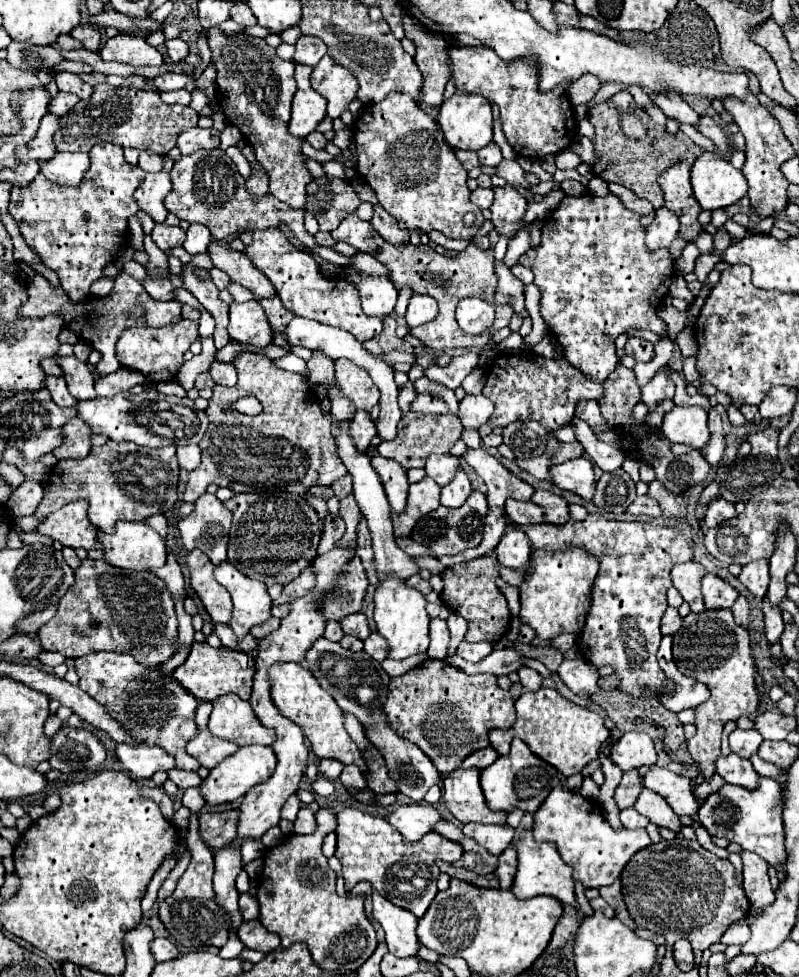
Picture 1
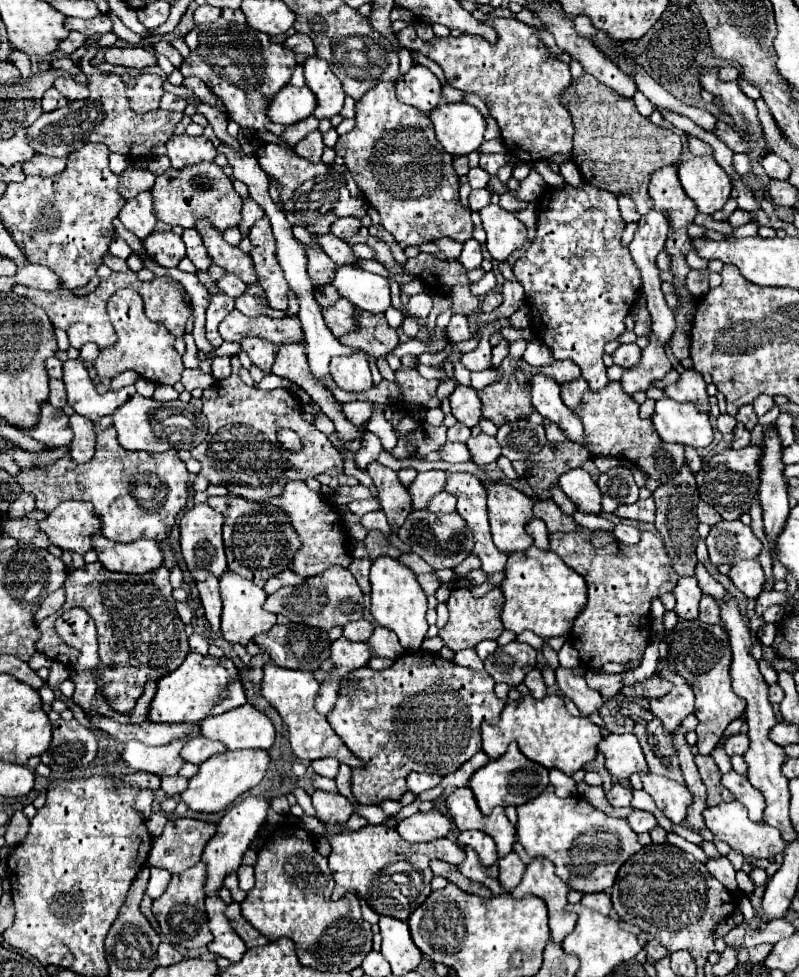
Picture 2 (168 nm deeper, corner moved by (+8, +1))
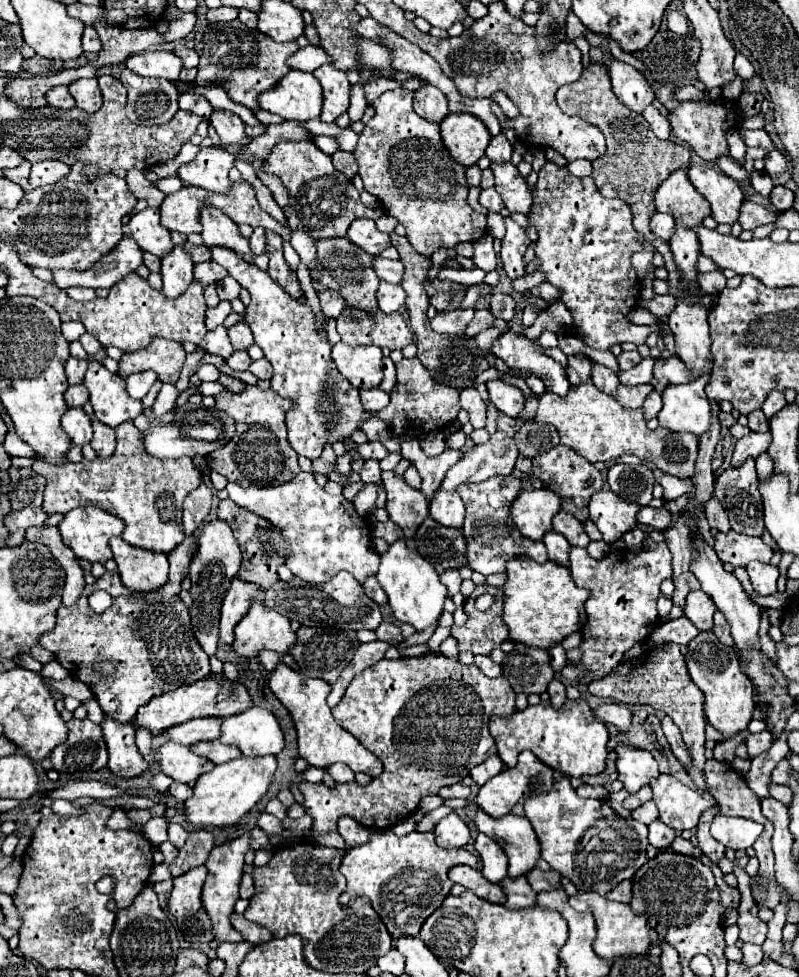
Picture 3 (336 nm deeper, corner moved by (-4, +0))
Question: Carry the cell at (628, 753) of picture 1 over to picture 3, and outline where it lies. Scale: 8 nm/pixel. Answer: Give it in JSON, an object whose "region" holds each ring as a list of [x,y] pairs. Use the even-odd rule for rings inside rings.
{"region":[[[616,743],[614,751],[618,753],[618,759],[616,759],[618,779],[624,783],[624,789],[628,793],[636,793],[640,787],[648,785],[652,779],[660,775],[658,765],[648,751],[628,749],[620,743]]]}

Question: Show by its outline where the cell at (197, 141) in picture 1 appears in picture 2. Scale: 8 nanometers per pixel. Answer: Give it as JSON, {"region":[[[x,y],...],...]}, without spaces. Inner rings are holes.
{"region":[[[172,136],[166,144],[168,158],[172,162],[172,168],[184,168],[188,164],[196,164],[202,160],[214,160],[216,148],[206,136]]]}

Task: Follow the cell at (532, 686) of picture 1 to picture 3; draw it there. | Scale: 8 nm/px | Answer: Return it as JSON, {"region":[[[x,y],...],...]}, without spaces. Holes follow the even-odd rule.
{"region":[[[554,679],[554,681],[548,685],[548,693],[550,693],[550,703],[552,703],[552,707],[554,707],[554,709],[560,709],[560,707],[564,705],[564,701],[566,701],[566,687],[564,687],[558,679]]]}

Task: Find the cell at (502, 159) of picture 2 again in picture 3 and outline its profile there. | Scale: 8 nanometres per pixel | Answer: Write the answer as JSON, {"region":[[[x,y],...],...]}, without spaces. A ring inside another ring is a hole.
{"region":[[[500,133],[500,135],[496,135],[496,137],[490,141],[490,145],[488,145],[488,149],[486,149],[486,155],[488,155],[490,161],[510,161],[512,145],[510,145],[508,139]]]}

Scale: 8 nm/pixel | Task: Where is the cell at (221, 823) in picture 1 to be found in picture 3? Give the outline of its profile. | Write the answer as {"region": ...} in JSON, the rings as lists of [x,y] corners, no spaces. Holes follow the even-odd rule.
{"region":[[[194,831],[188,835],[186,845],[178,851],[176,859],[168,865],[172,877],[180,877],[182,873],[204,865],[210,849],[214,847],[214,837],[208,831]]]}

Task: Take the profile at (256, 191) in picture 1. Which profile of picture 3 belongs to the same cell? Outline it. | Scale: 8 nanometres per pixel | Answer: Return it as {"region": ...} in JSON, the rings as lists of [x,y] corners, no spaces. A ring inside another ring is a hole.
{"region":[[[256,227],[252,237],[250,237],[250,249],[254,255],[262,255],[264,253],[264,229]]]}

